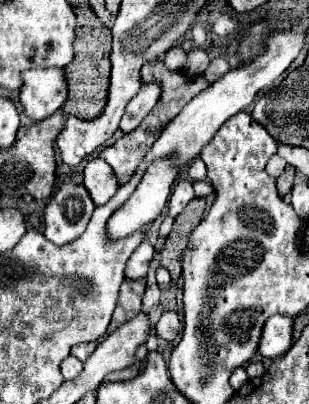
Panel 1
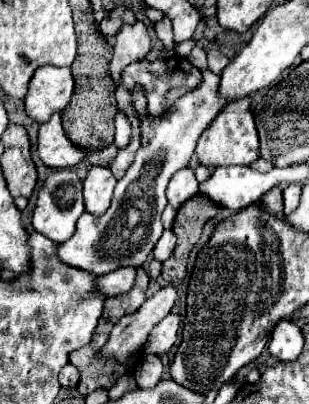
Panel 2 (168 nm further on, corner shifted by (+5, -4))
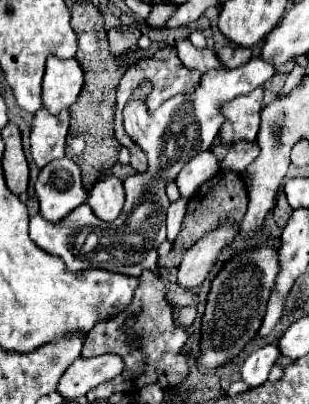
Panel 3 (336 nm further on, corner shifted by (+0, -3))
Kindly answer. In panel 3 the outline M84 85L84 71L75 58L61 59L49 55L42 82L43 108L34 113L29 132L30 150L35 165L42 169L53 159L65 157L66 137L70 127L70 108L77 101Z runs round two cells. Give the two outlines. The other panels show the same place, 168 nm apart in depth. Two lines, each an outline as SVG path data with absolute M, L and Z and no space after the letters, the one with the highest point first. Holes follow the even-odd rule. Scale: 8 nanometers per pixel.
M49 55L46 60L46 69L42 82L43 108L52 115L58 115L63 110L70 110L77 101L84 85L84 71L75 58L61 59L56 55Z
M42 108L34 113L29 132L30 150L35 165L42 169L53 159L65 157L66 137L70 127L70 110L58 115Z

